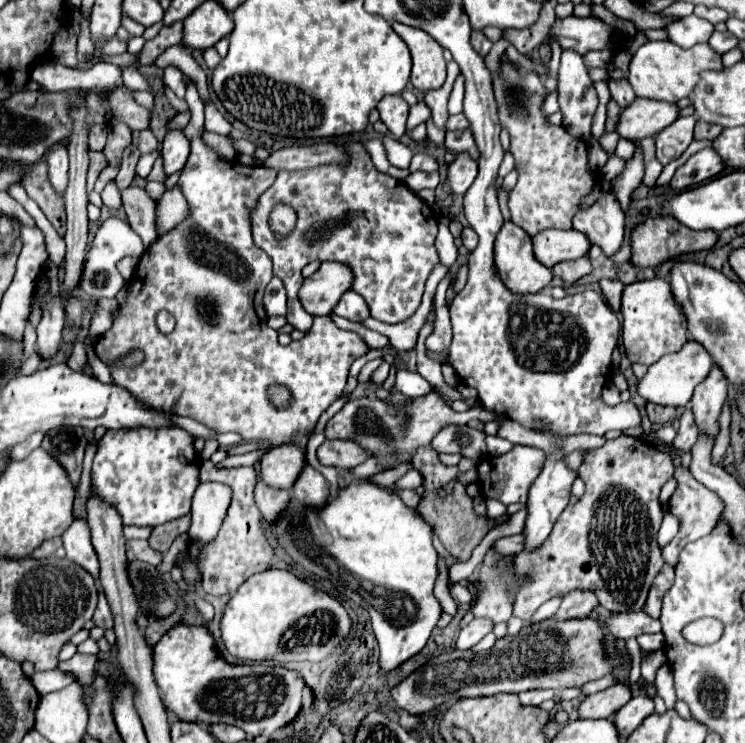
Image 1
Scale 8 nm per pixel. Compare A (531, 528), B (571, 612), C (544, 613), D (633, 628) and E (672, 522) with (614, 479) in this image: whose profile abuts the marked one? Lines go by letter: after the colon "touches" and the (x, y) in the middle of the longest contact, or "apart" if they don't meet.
A: touches (549, 534)
B: touches (584, 589)
C: touches (543, 603)
D: touches (627, 611)
E: touches (658, 530)

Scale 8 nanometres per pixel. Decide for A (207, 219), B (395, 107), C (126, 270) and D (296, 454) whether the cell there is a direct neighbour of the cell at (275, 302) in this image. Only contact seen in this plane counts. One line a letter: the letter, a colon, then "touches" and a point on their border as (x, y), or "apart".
A: touches (263, 296)
B: apart
C: apart
D: apart

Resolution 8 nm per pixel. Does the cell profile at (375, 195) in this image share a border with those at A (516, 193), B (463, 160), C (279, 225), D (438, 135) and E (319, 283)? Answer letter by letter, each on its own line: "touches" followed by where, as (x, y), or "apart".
A: apart
B: apart
C: touches (270, 219)
D: apart
E: touches (345, 263)

